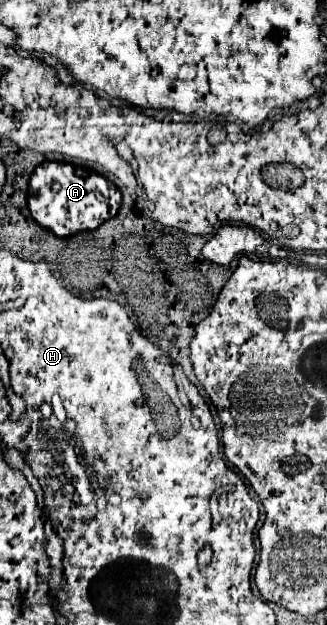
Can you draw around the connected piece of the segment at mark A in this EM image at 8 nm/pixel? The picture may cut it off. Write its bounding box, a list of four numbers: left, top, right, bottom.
[27,161,121,237]

